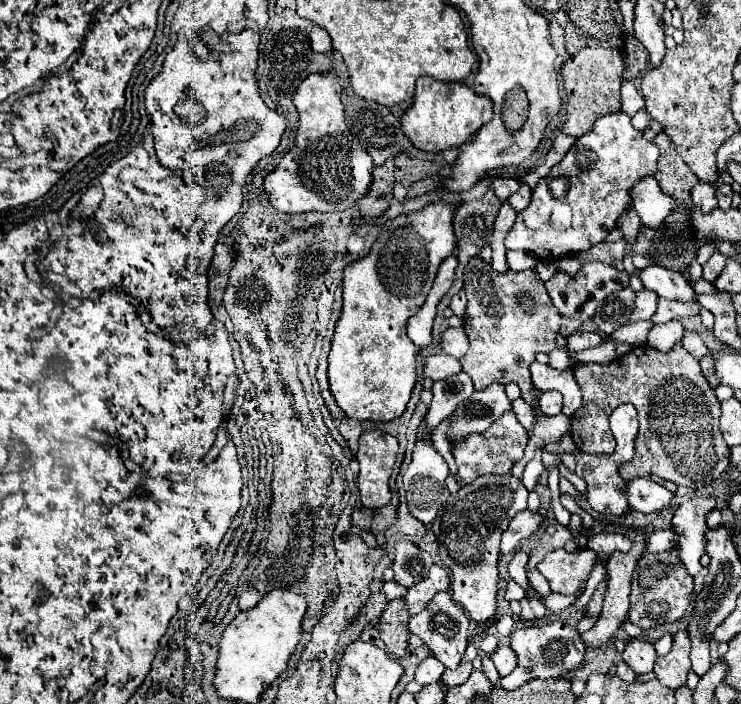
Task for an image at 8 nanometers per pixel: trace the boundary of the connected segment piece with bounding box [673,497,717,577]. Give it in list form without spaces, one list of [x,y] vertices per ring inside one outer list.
[[[713,497],[687,499],[677,507],[677,511],[673,515],[673,529],[677,533],[681,533],[681,537],[683,537],[683,539],[679,539],[677,549],[679,549],[681,561],[689,569],[689,575],[693,575],[693,577],[697,573],[701,573],[701,569],[703,569],[699,559],[705,551],[705,541],[703,541],[703,535],[707,529],[705,515],[707,515],[707,511],[715,509],[715,503],[717,501]]]

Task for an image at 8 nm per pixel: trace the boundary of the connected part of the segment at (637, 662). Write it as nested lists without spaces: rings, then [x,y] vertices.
[[[633,639],[623,651],[623,661],[637,673],[651,673],[655,665],[655,649],[649,641]]]

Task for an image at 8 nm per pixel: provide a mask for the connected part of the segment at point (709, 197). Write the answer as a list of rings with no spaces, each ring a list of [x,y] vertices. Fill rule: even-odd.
[[[697,183],[693,187],[693,193],[691,193],[691,199],[693,199],[693,205],[697,205],[703,213],[711,213],[715,207],[717,207],[717,199],[715,199],[715,185],[711,183]]]

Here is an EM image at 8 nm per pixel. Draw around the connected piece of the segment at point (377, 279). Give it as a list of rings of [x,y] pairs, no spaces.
[[[435,199],[425,209],[399,215],[391,219],[391,227],[381,231],[371,247],[371,251],[345,267],[343,273],[343,307],[339,321],[335,325],[335,335],[329,351],[329,387],[337,405],[353,419],[369,421],[391,421],[399,417],[411,391],[415,387],[415,345],[407,337],[405,325],[411,315],[415,315],[427,299],[431,285],[437,277],[437,269],[445,257],[455,251],[453,233],[453,211],[443,199]]]

